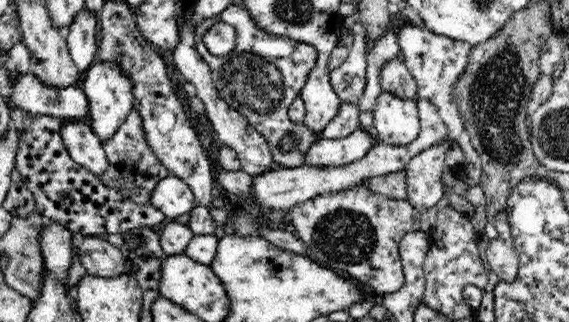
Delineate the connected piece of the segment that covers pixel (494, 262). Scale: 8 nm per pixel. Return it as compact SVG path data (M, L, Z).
M495 238L486 247L489 269L494 271L500 281L512 283L519 268L519 255L512 241Z

